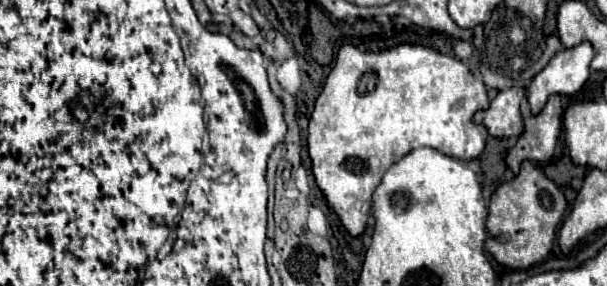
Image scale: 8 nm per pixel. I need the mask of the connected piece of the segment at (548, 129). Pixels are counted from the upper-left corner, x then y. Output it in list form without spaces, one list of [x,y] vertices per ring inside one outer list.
[[[551,95],[543,111],[525,121],[525,131],[517,145],[507,153],[507,167],[517,173],[521,161],[549,161],[561,133],[561,97]]]

